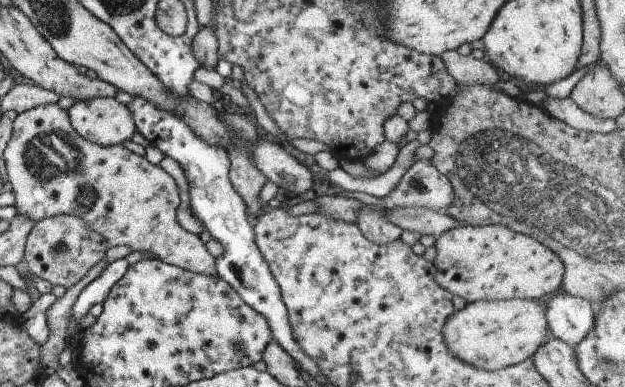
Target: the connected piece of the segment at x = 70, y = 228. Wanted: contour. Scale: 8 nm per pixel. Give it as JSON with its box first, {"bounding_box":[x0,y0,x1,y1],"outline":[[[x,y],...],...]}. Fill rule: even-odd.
{"bounding_box":[24,215,109,289],"outline":[[[58,215],[42,219],[32,227],[32,232],[26,239],[24,262],[31,274],[51,285],[64,286],[67,289],[80,282],[88,270],[106,256],[109,247],[104,236],[90,230],[80,216]]]}

